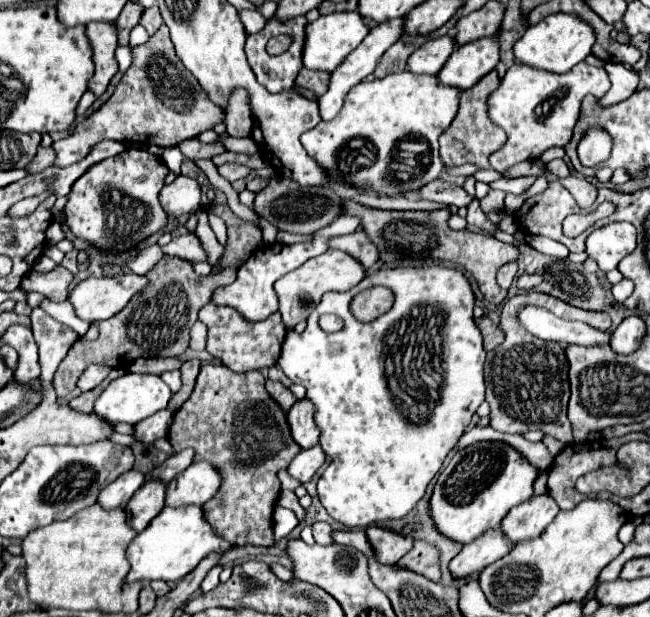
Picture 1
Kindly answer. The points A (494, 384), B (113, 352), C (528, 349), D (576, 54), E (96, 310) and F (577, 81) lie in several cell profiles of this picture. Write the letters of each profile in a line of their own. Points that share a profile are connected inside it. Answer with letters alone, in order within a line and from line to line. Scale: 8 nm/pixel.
A C
B
D
E
F

